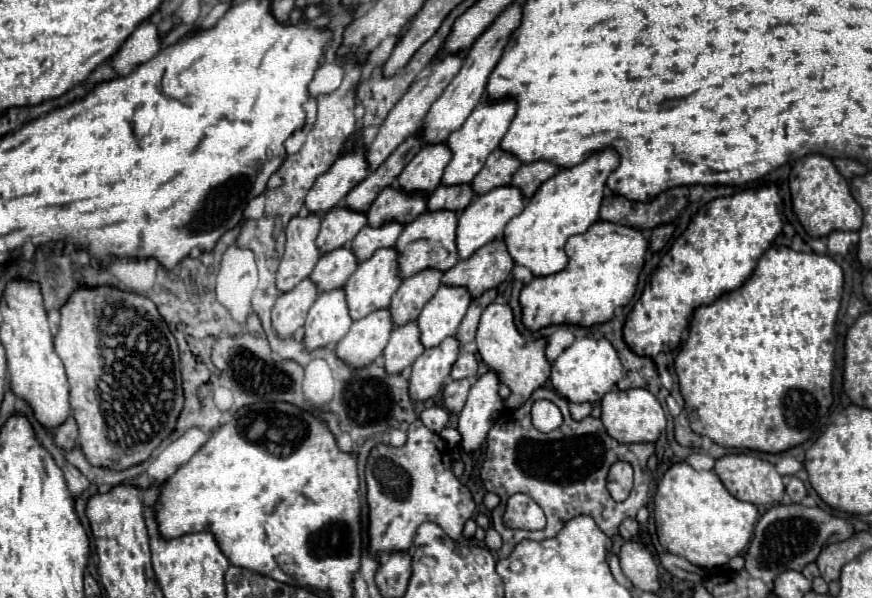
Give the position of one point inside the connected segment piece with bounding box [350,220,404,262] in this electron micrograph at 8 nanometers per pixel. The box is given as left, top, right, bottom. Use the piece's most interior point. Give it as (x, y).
(368, 240)

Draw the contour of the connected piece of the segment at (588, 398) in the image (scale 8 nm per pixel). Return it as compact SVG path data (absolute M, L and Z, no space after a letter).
M576 338L554 362L550 382L570 402L598 402L622 378L622 361L606 338Z

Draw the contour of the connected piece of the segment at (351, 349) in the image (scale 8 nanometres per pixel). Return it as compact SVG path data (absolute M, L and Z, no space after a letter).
M388 308L374 310L366 318L352 324L350 332L336 344L336 354L352 368L362 368L374 362L386 348L394 322Z

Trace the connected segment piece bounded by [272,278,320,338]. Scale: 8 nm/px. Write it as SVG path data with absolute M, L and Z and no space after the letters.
M310 278L302 280L294 290L282 292L272 310L272 326L278 336L286 338L296 334L298 328L304 326L308 308L314 304L318 296L318 286Z

